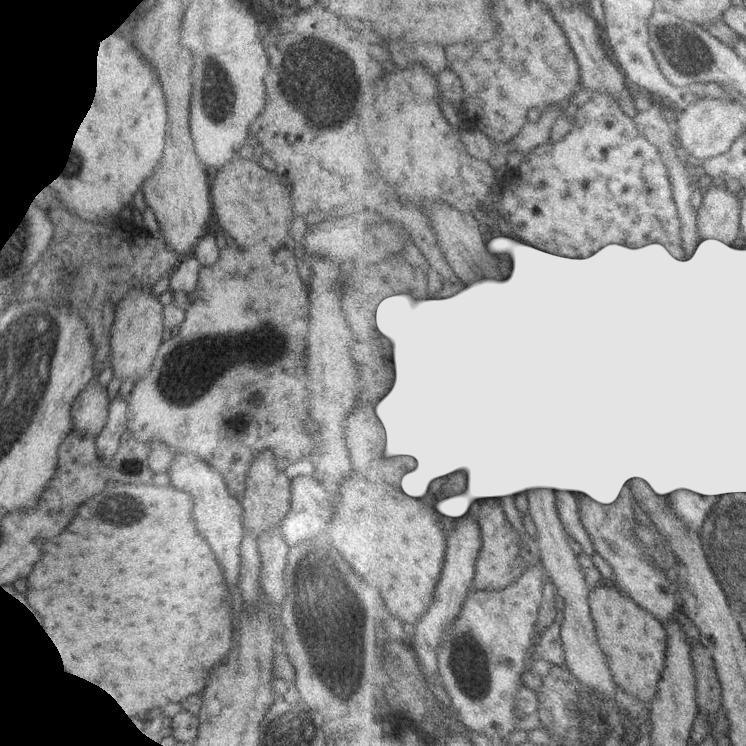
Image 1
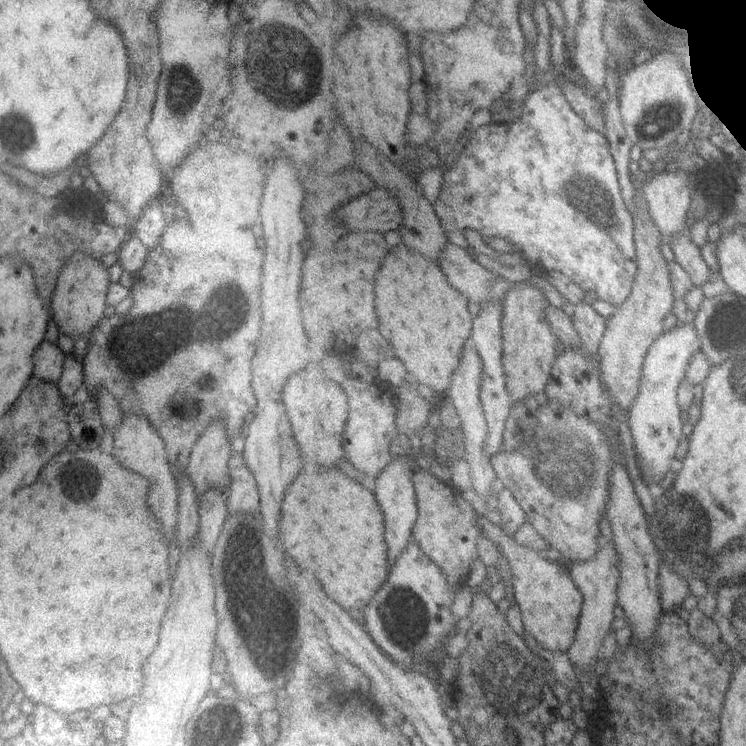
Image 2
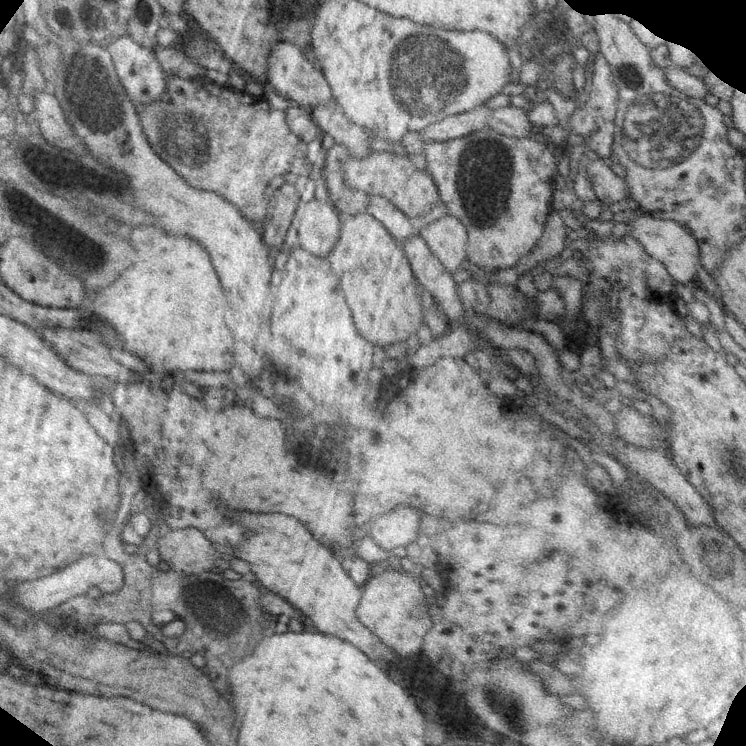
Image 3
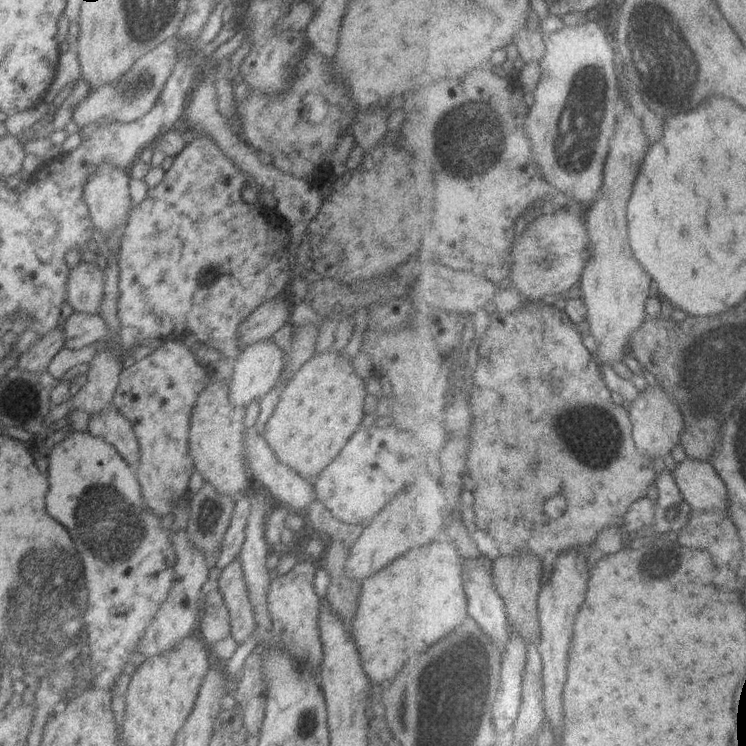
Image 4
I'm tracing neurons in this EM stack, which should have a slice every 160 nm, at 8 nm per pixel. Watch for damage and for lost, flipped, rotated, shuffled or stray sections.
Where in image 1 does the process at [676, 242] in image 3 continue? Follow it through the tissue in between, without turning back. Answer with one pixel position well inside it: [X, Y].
[708, 126]

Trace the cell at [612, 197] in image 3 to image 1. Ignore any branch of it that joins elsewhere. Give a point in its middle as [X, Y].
[719, 214]

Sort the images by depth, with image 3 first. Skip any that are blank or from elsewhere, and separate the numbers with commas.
3, 4, 1, 2

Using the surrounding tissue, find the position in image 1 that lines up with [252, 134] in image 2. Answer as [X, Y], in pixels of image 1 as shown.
[291, 155]

